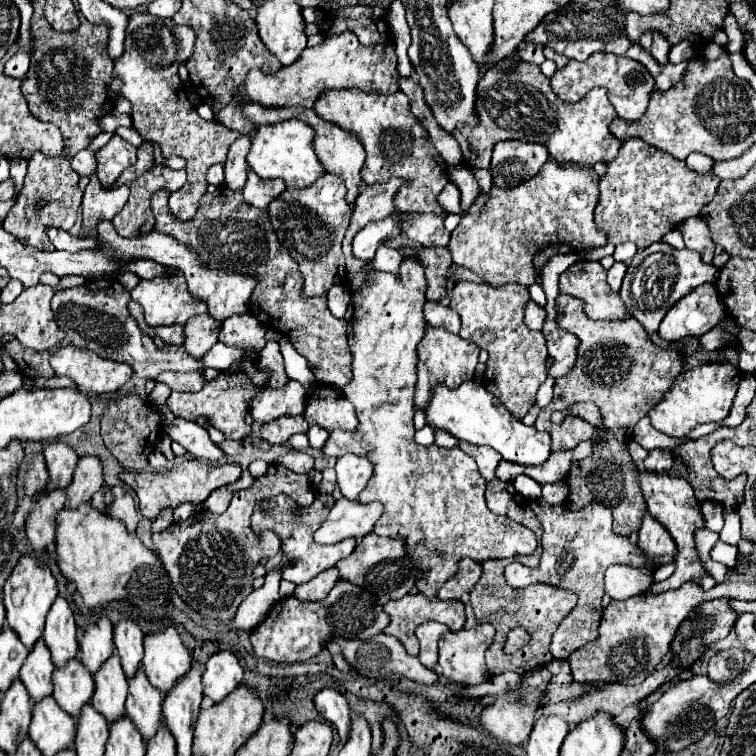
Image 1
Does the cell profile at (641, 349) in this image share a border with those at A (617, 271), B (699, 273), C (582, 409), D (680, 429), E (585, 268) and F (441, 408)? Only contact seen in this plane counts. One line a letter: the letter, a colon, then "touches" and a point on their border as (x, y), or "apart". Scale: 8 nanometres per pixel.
A: apart
B: touches (640, 325)
C: touches (584, 418)
D: touches (666, 392)
E: touches (587, 313)
F: touches (548, 433)

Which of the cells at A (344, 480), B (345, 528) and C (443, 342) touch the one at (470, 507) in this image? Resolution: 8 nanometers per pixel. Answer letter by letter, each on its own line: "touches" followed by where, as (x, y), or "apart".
A: touches (368, 461)
B: touches (372, 502)
C: touches (416, 367)

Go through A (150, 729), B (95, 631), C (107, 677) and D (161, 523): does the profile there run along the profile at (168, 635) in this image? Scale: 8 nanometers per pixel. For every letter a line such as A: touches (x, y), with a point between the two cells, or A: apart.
A: touches (151, 683)
B: apart
C: apart
D: apart

